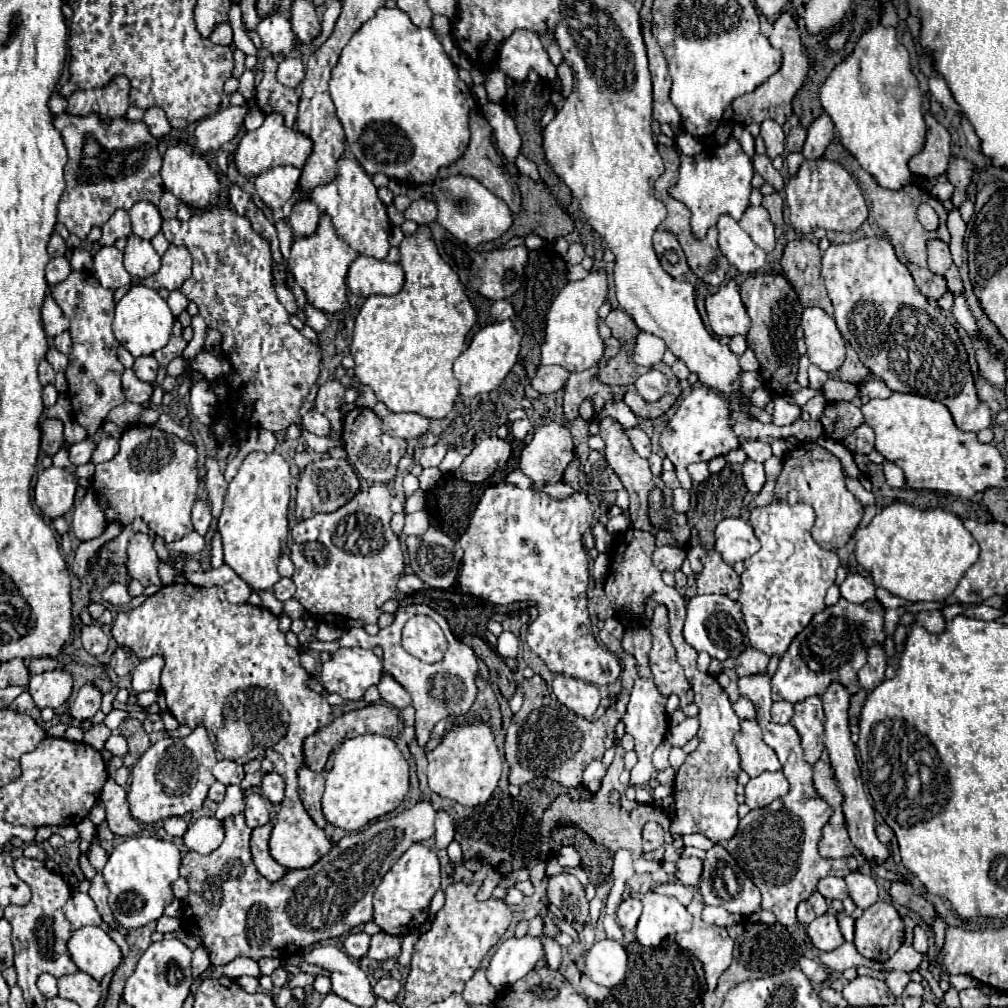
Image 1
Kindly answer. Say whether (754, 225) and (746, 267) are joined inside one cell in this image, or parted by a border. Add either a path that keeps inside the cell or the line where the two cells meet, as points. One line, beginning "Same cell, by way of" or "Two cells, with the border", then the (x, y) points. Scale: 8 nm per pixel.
Two cells, with the border (738, 221), (740, 228), (747, 232), (748, 236), (767, 253)

